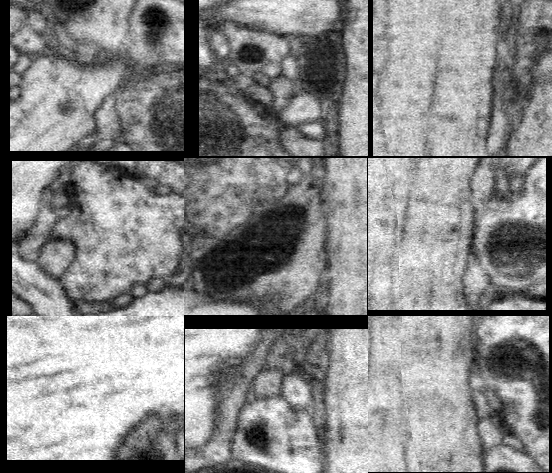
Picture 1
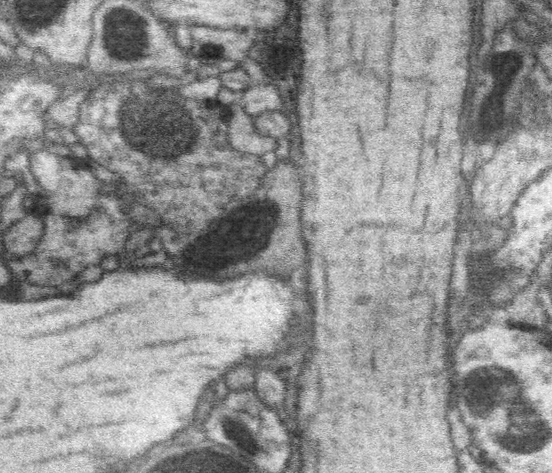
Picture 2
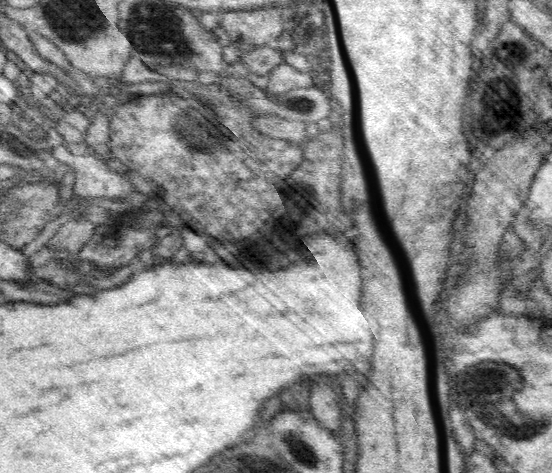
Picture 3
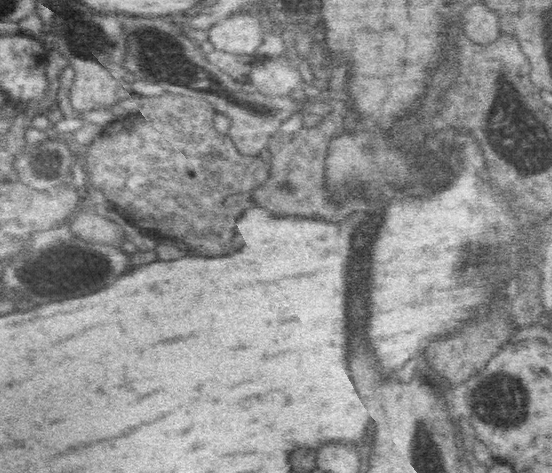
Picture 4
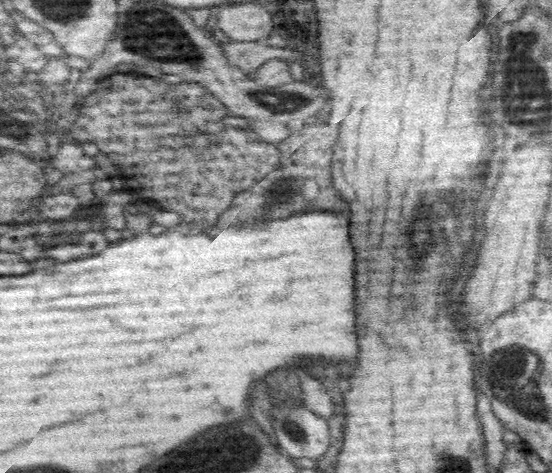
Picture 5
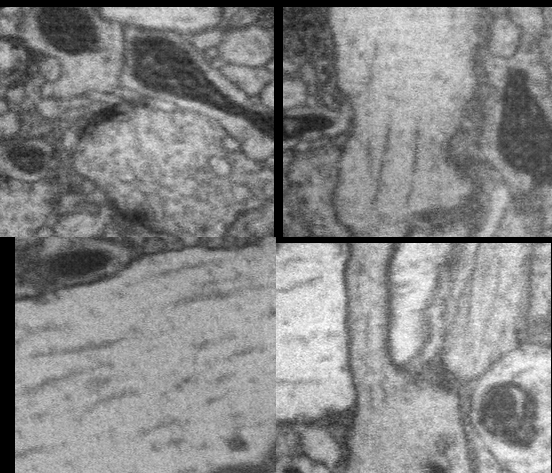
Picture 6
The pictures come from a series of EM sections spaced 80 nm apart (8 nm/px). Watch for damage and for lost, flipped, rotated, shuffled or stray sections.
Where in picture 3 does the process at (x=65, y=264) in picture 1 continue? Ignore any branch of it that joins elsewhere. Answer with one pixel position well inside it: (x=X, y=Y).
(x=73, y=236)

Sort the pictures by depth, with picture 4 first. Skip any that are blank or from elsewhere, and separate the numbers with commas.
4, 6, 5, 3, 2, 1

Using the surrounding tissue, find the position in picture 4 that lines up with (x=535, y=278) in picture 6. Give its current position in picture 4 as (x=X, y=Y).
(x=528, y=262)

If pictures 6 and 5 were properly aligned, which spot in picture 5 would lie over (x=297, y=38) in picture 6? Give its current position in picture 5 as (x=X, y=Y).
(x=285, y=15)

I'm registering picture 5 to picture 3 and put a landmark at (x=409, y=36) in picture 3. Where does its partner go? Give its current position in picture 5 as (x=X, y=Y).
(x=421, y=28)

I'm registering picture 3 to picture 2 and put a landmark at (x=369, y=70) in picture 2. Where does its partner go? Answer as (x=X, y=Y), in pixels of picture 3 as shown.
(x=375, y=57)

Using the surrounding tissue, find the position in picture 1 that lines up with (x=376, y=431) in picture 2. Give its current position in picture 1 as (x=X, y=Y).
(x=403, y=436)

